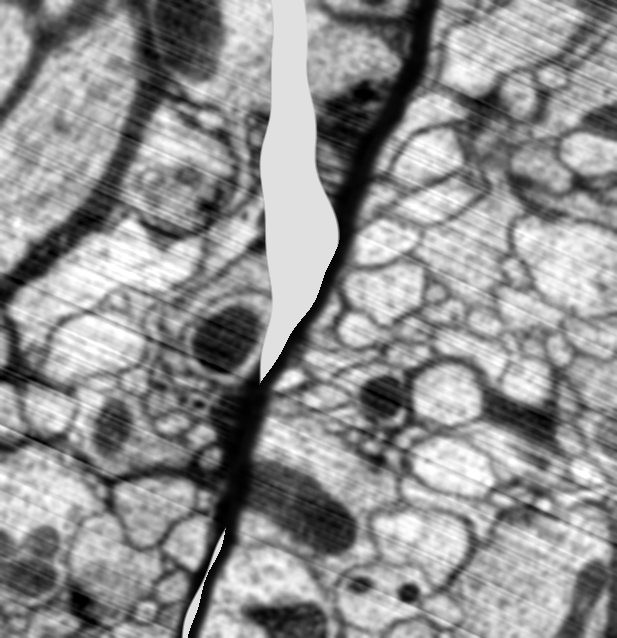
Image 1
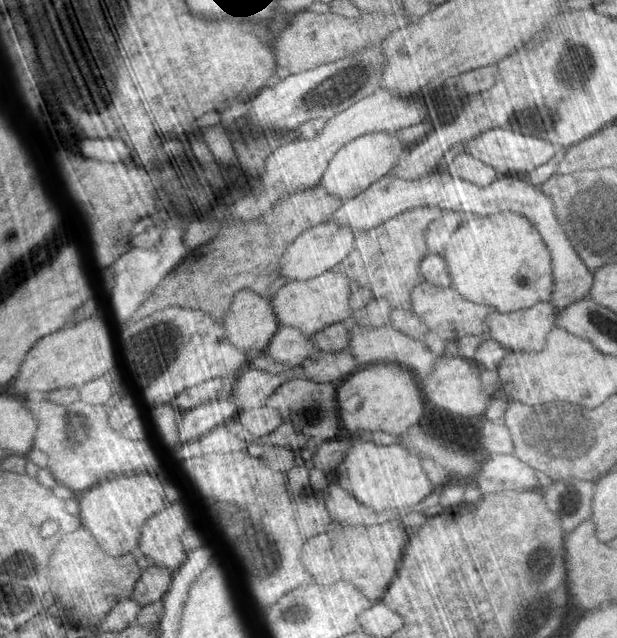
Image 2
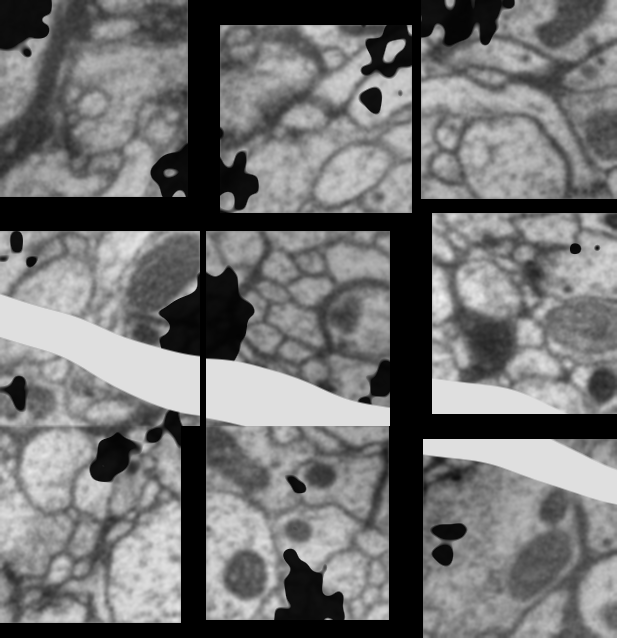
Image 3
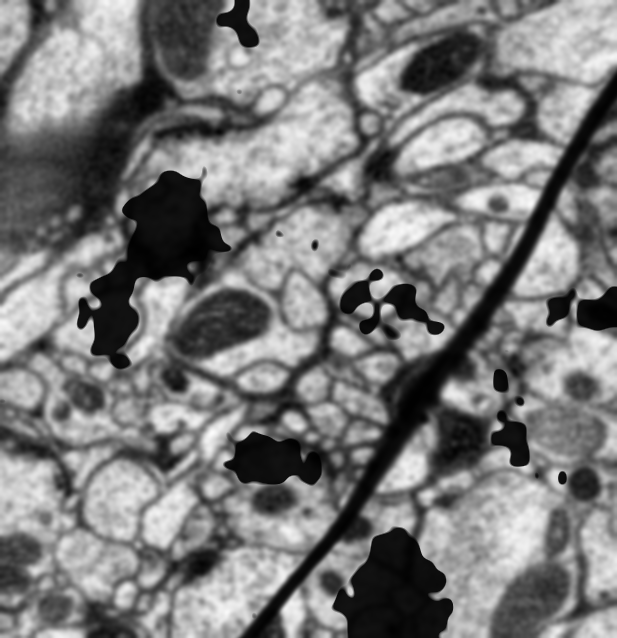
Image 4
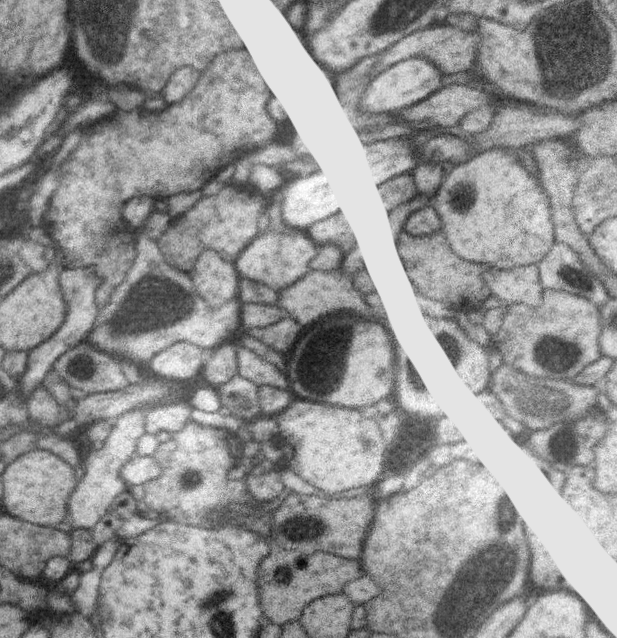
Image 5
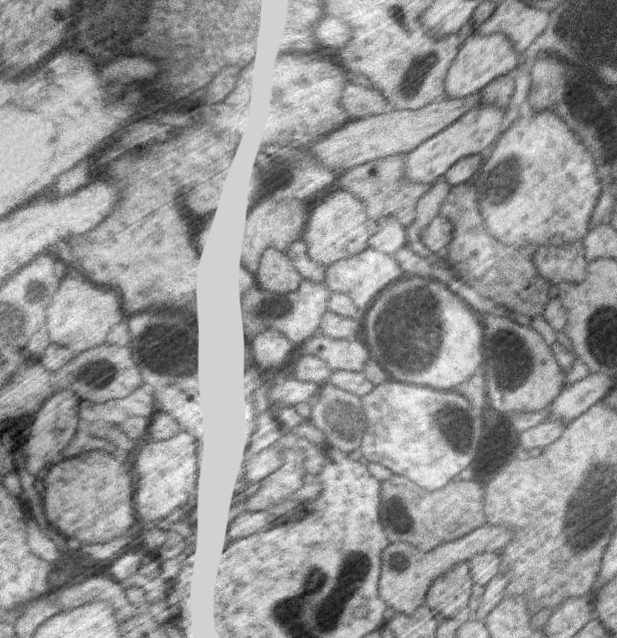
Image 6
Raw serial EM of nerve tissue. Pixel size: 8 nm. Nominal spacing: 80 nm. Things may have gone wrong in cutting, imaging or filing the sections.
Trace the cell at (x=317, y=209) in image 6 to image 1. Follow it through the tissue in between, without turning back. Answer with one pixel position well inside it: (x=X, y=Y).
(x=397, y=290)

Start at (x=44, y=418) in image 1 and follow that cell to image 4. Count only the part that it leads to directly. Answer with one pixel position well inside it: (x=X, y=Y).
(x=16, y=387)

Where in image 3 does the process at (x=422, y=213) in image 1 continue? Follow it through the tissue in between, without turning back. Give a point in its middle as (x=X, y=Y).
(x=458, y=95)

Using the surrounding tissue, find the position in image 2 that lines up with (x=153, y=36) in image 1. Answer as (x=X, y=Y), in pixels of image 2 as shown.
(x=38, y=78)

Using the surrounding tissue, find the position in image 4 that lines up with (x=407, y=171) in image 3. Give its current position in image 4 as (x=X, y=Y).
(x=446, y=236)

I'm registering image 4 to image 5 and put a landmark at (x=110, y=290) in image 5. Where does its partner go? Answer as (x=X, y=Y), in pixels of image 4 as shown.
(x=193, y=302)

